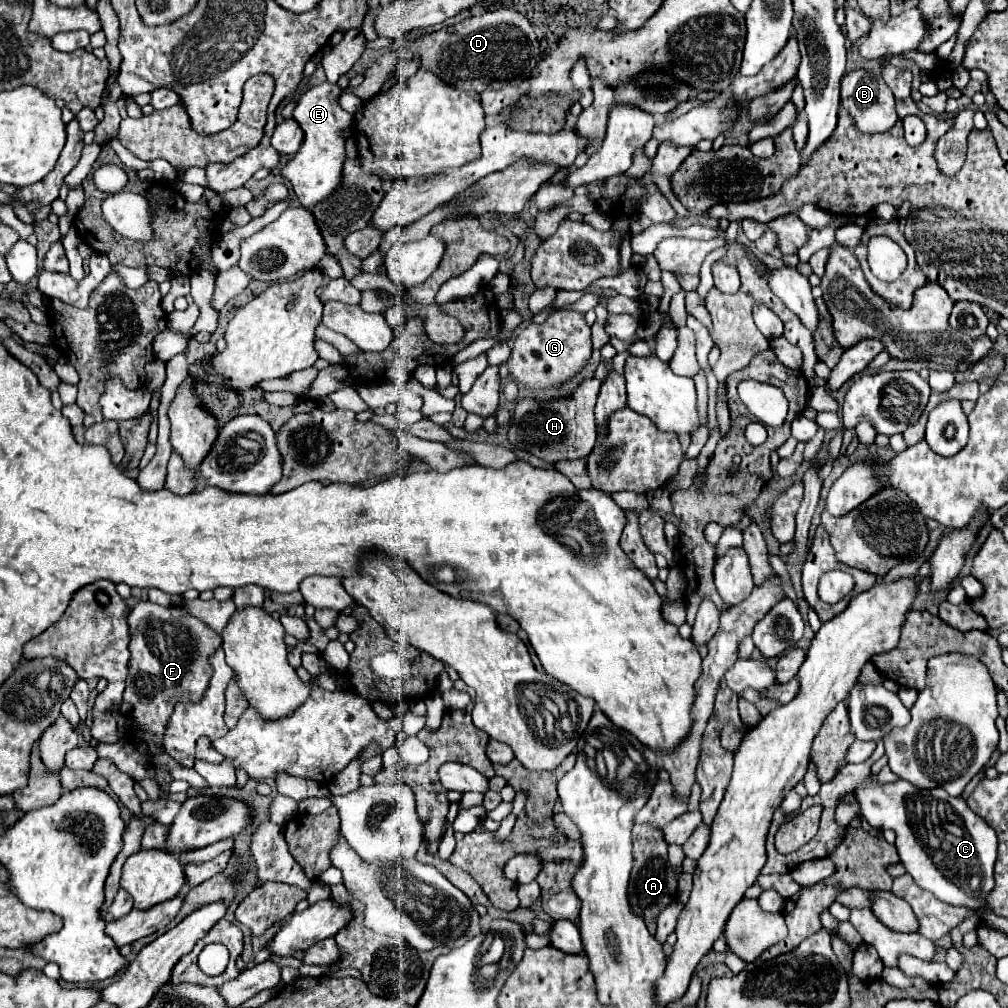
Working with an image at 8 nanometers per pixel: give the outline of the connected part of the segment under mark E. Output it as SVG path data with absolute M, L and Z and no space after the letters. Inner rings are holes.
M324 82L304 92L292 112L292 118L304 132L304 142L296 156L280 170L280 174L292 182L296 198L304 208L312 208L316 202L330 196L330 192L334 192L334 188L338 188L342 182L342 162L346 158L342 126L350 126L350 118L348 122L344 120L344 110L338 104L338 98L340 88L336 84Z

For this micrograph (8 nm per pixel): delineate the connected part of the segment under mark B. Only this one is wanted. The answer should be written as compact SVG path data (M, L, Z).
M876 64L870 70L852 70L842 78L842 108L846 108L852 118L856 120L856 126L860 132L886 132L886 128L892 128L898 120L894 112L894 96L890 88L886 86L882 78L882 66Z

